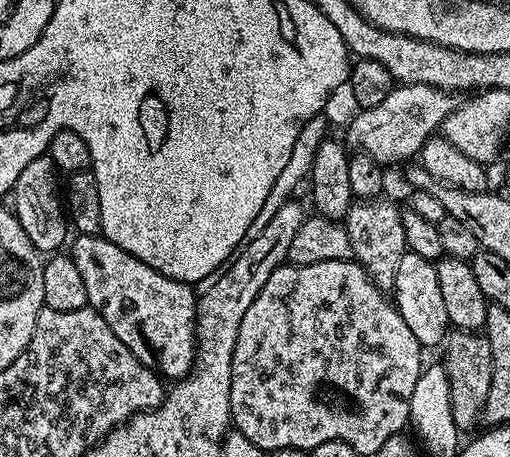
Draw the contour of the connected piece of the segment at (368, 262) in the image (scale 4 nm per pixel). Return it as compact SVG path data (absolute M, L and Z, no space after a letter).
M359 199L347 212L345 224L349 235L351 257L369 275L382 293L390 294L397 279L397 266L409 252L405 243L405 229L400 206L384 199Z

